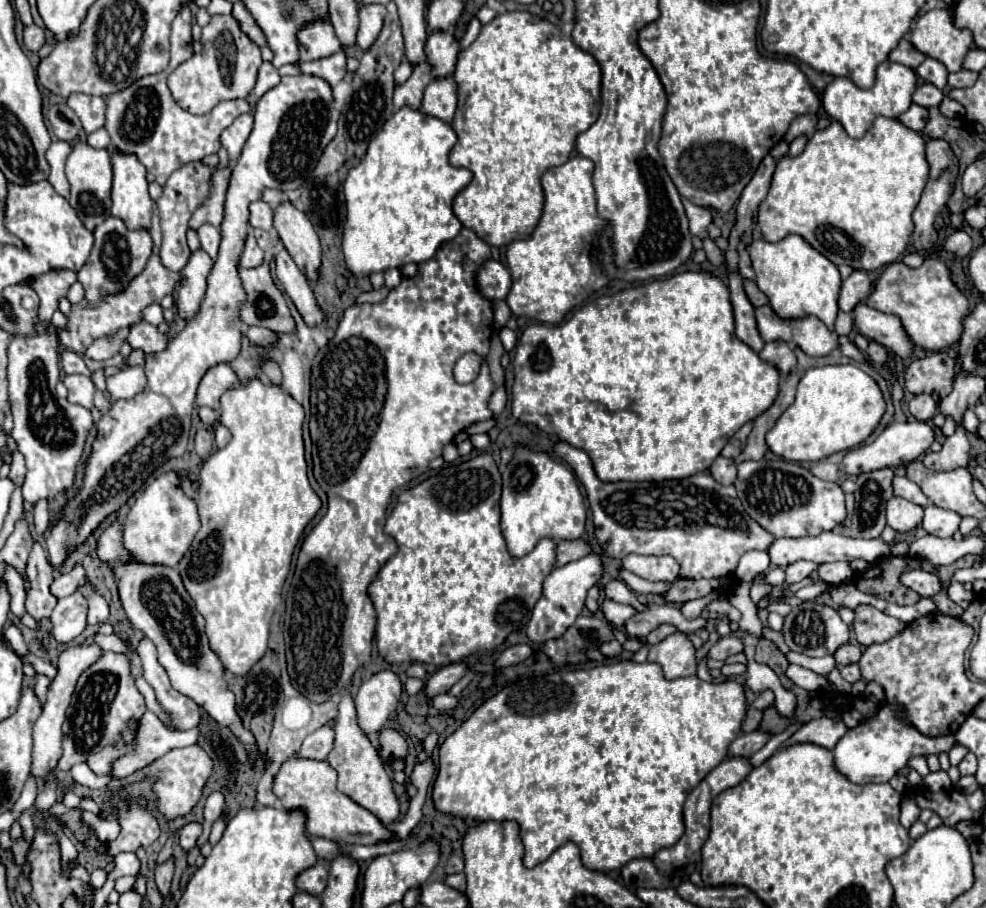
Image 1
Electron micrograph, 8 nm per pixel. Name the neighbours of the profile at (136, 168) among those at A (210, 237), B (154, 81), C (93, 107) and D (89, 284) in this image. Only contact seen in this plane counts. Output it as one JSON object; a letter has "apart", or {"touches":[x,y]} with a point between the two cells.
{"A":"apart","B":{"touches":[134,155]},"C":"apart","D":{"touches":[126,224]}}

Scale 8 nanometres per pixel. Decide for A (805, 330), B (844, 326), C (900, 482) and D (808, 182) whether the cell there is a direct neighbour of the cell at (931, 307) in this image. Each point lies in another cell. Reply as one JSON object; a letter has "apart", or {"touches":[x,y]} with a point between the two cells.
{"A":"apart","B":"apart","C":"apart","D":{"touches":[888,264]}}

